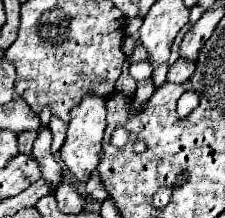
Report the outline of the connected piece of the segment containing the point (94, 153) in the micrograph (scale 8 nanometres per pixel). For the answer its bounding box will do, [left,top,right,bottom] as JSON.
[61,94,105,182]

